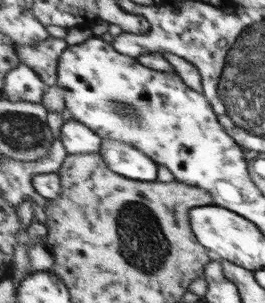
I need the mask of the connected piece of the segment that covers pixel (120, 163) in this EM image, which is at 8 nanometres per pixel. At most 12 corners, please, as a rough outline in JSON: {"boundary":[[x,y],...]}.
{"boundary":[[104,139],[113,171],[142,182],[159,179],[160,163],[141,148]]}

